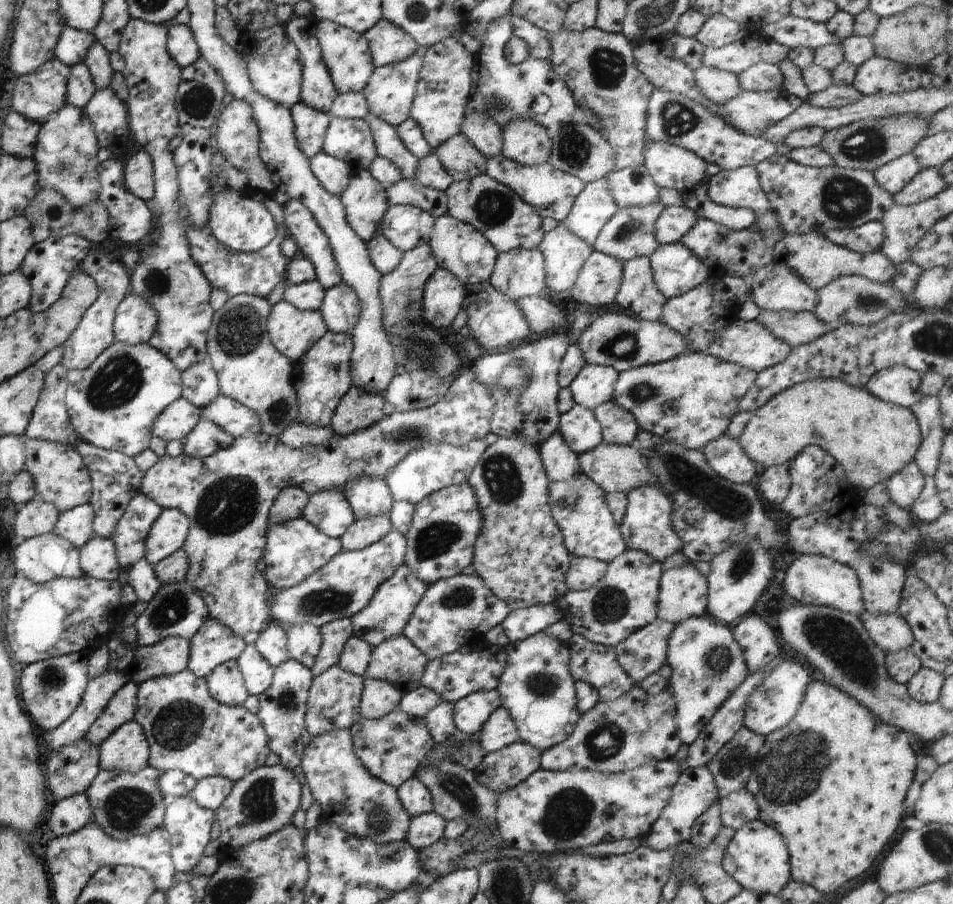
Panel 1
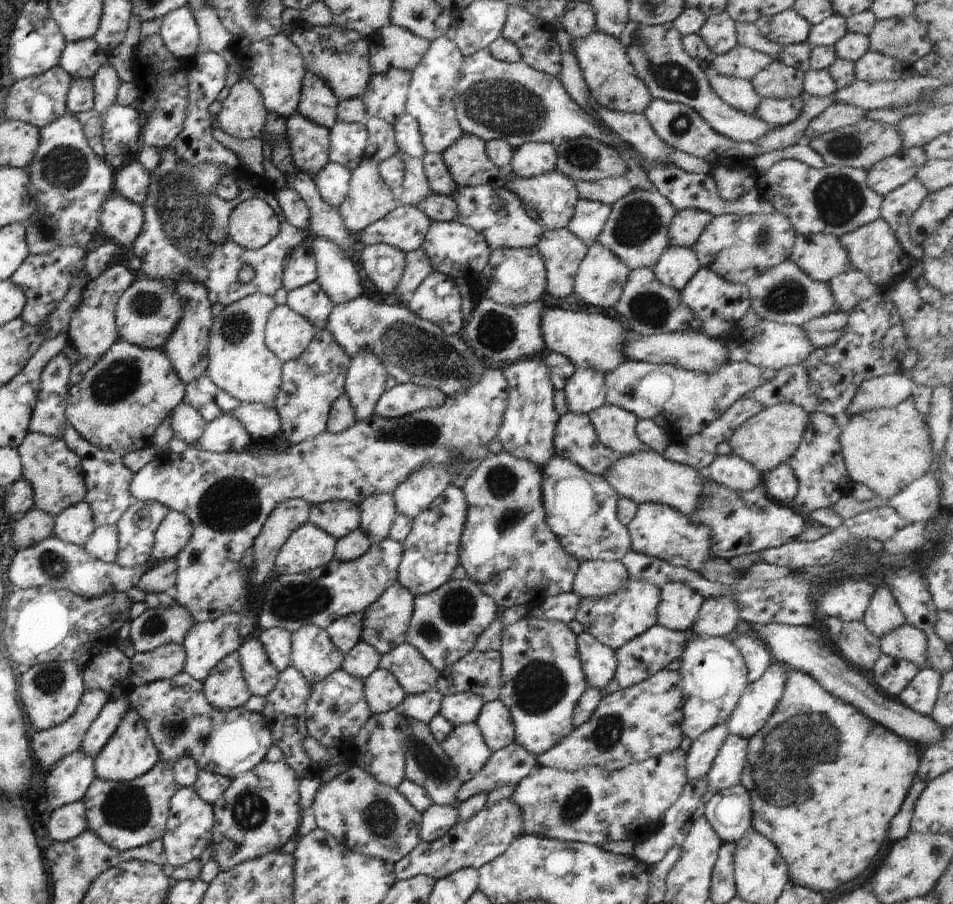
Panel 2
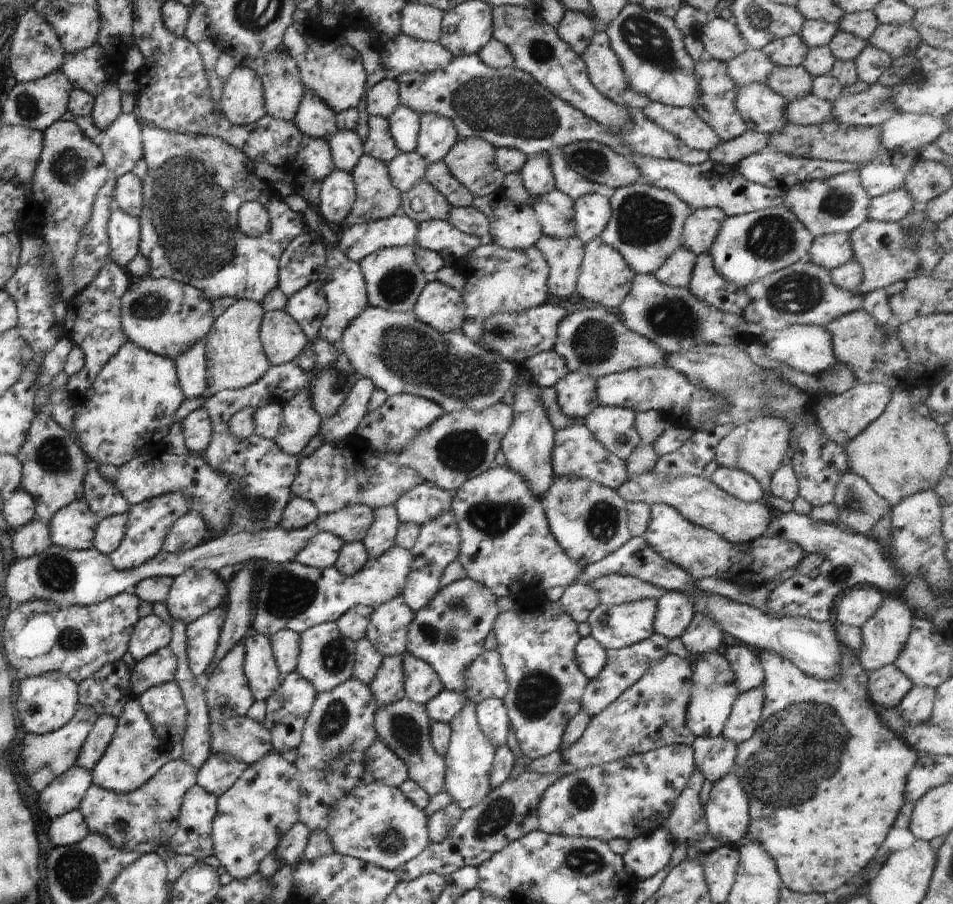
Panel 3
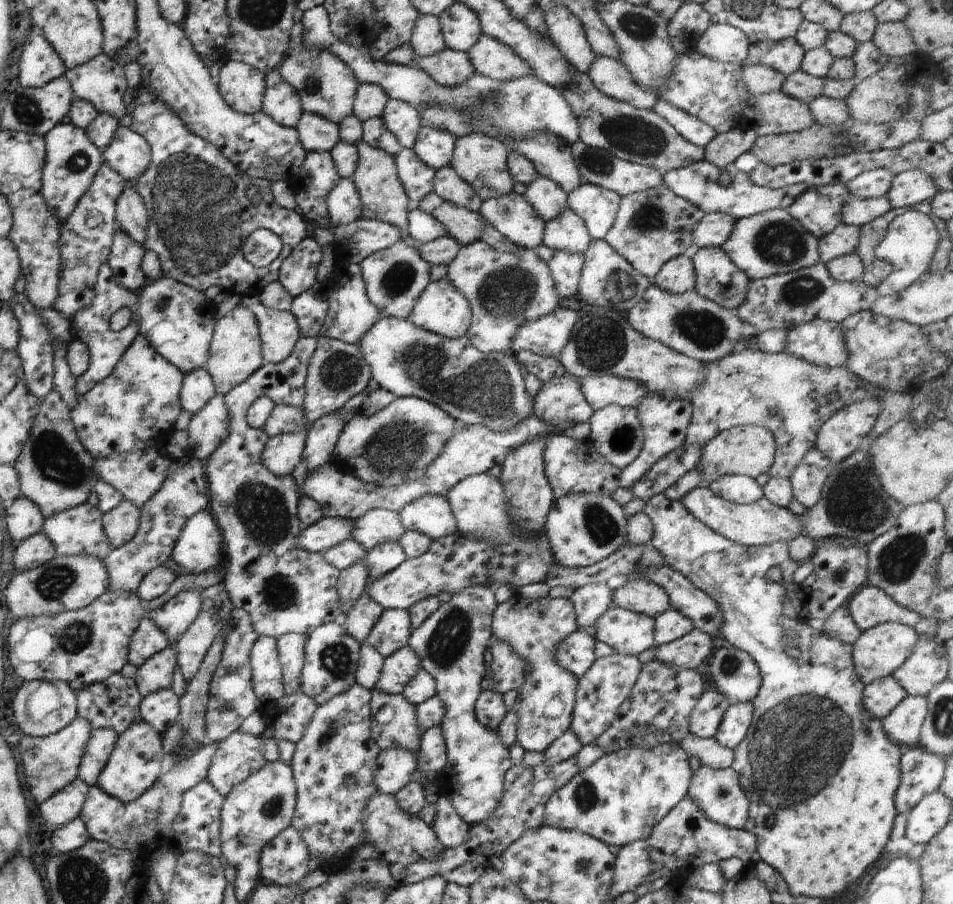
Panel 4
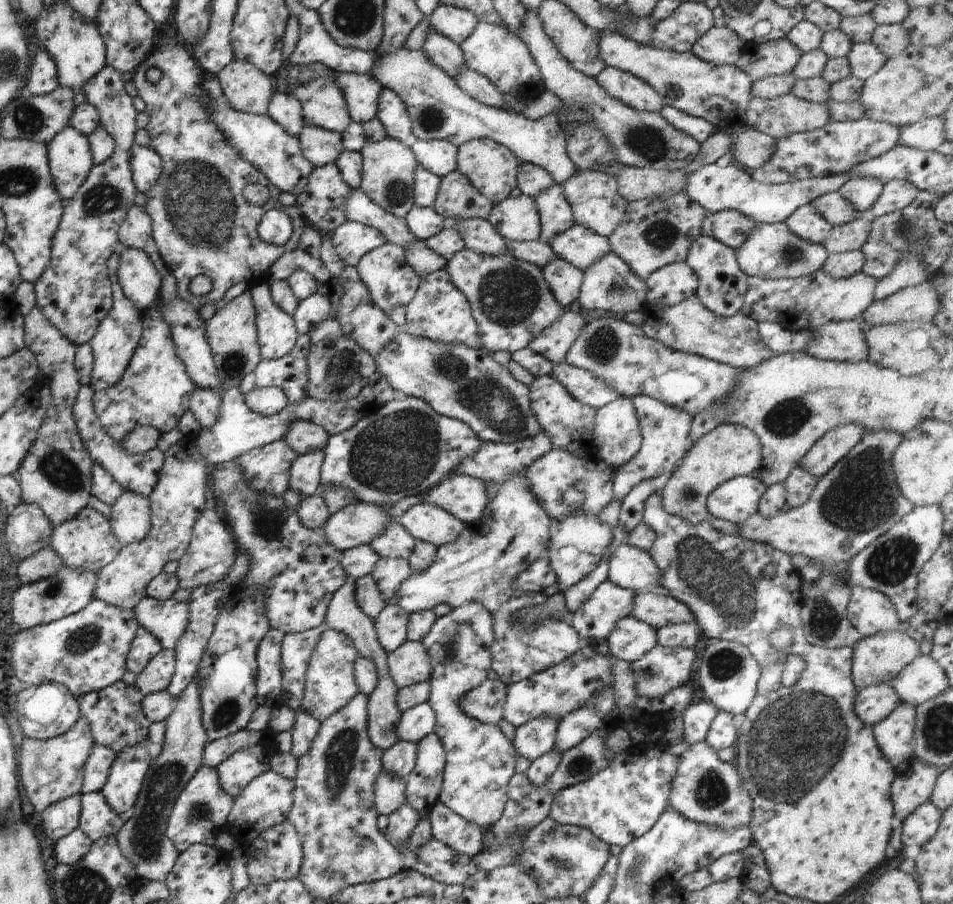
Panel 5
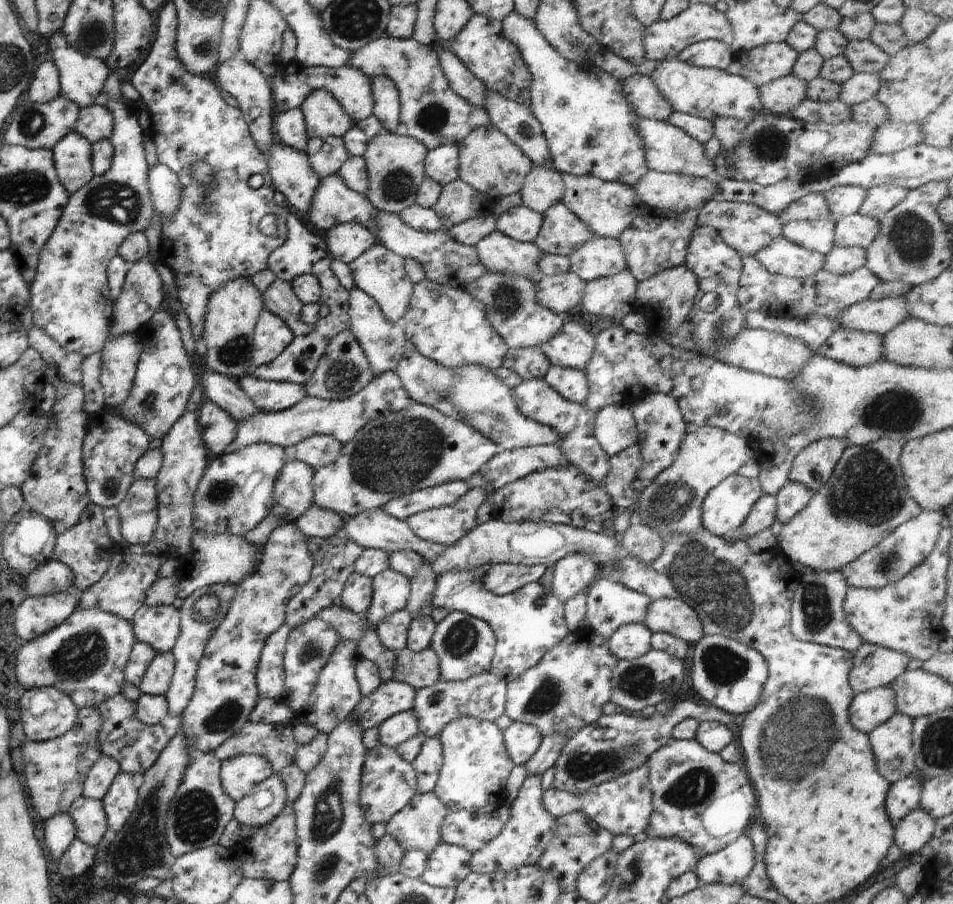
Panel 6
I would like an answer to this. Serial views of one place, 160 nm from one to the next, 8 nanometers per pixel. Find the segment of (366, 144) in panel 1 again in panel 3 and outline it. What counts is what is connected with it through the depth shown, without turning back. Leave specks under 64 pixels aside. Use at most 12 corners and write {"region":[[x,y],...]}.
{"region":[[355,131],[328,140],[335,168],[351,173],[365,153]]}

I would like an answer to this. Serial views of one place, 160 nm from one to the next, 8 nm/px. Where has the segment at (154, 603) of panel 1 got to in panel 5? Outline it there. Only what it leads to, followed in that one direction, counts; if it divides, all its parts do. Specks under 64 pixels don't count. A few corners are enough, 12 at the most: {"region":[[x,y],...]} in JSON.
{"region":[[139,626],[127,657],[127,671],[141,674],[162,646]]}

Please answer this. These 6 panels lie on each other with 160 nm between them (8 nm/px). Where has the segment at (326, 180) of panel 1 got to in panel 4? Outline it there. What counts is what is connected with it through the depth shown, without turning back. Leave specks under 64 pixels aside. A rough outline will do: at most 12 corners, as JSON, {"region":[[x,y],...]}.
{"region":[[341,178],[327,196],[331,224],[362,217],[351,179]]}

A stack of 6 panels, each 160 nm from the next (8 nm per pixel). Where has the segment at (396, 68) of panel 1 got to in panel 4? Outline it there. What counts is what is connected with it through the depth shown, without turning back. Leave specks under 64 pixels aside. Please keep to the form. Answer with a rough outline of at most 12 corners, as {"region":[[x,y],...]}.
{"region":[[360,83],[353,115],[362,122],[382,116],[389,96]]}

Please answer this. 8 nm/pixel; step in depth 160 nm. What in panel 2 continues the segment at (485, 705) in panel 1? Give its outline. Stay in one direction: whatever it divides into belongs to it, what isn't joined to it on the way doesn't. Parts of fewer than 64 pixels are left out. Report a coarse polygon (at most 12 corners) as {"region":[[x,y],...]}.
{"region":[[462,691],[443,695],[438,712],[457,727],[476,723],[483,704]]}

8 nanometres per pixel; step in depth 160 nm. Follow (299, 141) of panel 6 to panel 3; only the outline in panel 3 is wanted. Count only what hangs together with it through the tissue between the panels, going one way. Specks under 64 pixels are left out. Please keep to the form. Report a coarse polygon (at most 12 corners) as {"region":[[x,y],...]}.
{"region":[[280,47],[238,64],[261,78],[267,114],[293,121],[306,91]]}

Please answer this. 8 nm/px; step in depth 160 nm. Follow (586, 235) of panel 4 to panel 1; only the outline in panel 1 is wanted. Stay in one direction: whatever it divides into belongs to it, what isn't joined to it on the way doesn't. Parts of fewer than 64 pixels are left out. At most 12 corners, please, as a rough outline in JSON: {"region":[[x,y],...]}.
{"region":[[500,154],[486,174],[562,224],[585,182]]}

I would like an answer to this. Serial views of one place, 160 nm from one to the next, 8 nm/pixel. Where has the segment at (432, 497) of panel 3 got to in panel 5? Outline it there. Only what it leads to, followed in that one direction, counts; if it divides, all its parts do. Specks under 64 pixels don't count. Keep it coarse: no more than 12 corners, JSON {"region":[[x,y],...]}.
{"region":[[430,502],[398,522],[414,539],[436,547],[470,528]]}

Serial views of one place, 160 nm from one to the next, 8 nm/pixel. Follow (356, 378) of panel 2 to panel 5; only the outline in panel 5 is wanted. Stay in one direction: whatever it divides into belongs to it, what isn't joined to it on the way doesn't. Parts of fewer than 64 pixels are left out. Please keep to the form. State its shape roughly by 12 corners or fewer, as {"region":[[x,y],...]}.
{"region":[[324,450],[298,455],[288,489],[316,495]]}

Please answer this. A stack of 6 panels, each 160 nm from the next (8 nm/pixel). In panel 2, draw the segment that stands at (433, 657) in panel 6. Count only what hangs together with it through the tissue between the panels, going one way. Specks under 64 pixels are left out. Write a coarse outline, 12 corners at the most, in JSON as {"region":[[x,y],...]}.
{"region":[[378,667],[363,683],[374,715],[398,708],[407,695]]}

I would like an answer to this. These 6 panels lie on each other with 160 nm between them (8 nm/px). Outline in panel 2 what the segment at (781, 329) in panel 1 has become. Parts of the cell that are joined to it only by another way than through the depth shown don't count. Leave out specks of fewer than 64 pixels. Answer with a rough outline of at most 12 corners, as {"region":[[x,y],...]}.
{"region":[[845,312],[813,318],[801,326],[811,345],[825,349],[839,341]]}

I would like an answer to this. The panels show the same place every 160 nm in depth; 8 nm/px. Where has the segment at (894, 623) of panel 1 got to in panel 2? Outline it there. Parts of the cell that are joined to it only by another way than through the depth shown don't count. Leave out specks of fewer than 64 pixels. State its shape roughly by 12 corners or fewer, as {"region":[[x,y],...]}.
{"region":[[910,623],[879,638],[881,652],[930,669],[926,635]]}

